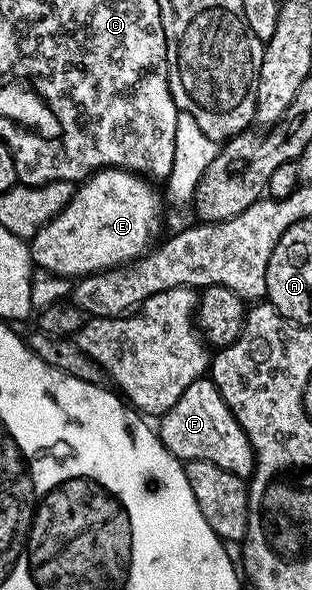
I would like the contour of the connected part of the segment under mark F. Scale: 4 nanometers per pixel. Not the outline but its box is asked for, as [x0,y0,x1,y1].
[159,377,253,479]

